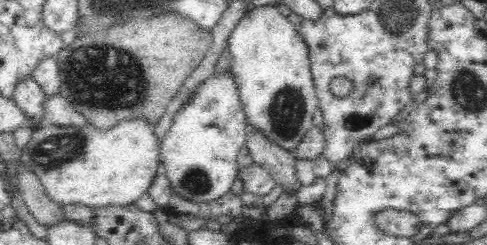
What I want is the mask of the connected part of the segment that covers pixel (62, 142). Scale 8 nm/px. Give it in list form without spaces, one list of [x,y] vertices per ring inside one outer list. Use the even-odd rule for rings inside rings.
[[[133,118],[120,120],[118,124],[112,126],[112,128],[102,129],[96,128],[96,125],[86,123],[82,124],[80,128],[74,128],[73,126],[56,126],[56,125],[42,125],[40,124],[35,128],[34,134],[32,134],[32,140],[22,149],[18,150],[21,155],[21,161],[28,166],[32,172],[37,174],[37,177],[41,180],[44,190],[47,190],[49,198],[54,202],[60,204],[84,204],[91,209],[96,206],[104,206],[108,204],[116,205],[129,205],[135,203],[138,198],[143,194],[146,194],[148,187],[154,182],[156,175],[161,171],[161,160],[159,157],[161,148],[161,142],[158,142],[158,138],[154,136],[154,124],[151,120],[145,118]]]

